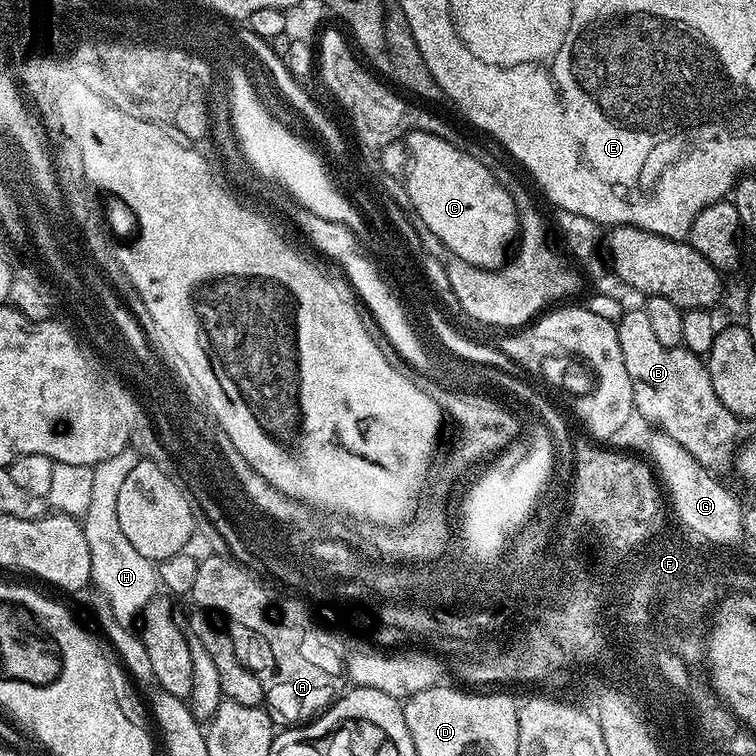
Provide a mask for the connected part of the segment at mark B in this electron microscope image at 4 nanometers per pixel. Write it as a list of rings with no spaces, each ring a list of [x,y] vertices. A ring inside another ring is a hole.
[[[629,307],[616,324],[616,329],[618,346],[622,346],[622,359],[626,362],[626,371],[630,373],[630,382],[634,386],[635,415],[674,438],[709,470],[724,468],[731,460],[733,463],[741,447],[740,439],[744,436],[746,424],[740,417],[730,414],[722,402],[718,402],[707,363],[683,346],[662,346],[643,307]]]

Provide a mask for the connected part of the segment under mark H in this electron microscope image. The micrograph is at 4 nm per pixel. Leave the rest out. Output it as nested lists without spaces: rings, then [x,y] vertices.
[[[125,450],[92,468],[94,487],[90,497],[90,510],[82,518],[86,546],[90,546],[91,583],[94,588],[96,584],[96,592],[101,597],[109,600],[112,611],[121,622],[132,622],[135,616],[137,619],[158,592],[157,565],[142,558],[142,554],[138,554],[138,550],[130,546],[126,534],[122,534],[121,524],[118,523],[118,494],[122,481],[128,477],[130,470],[134,470],[137,459],[137,453]]]

